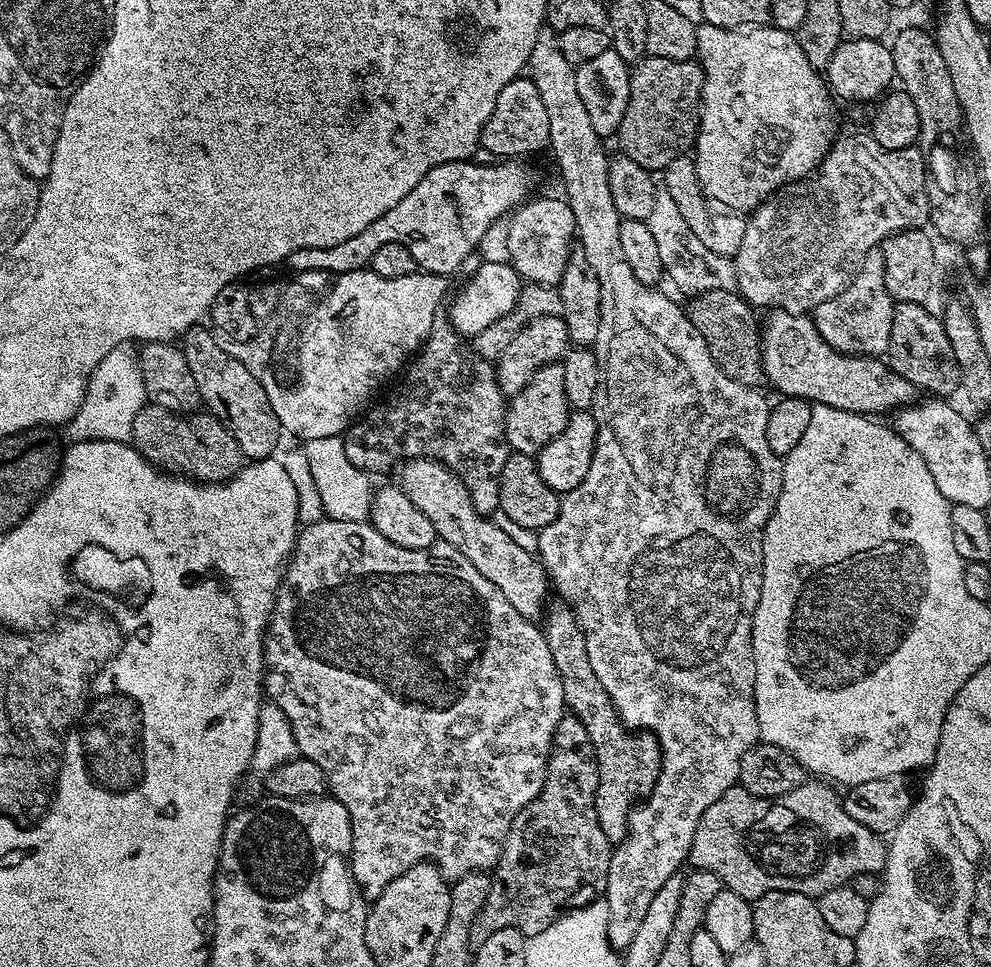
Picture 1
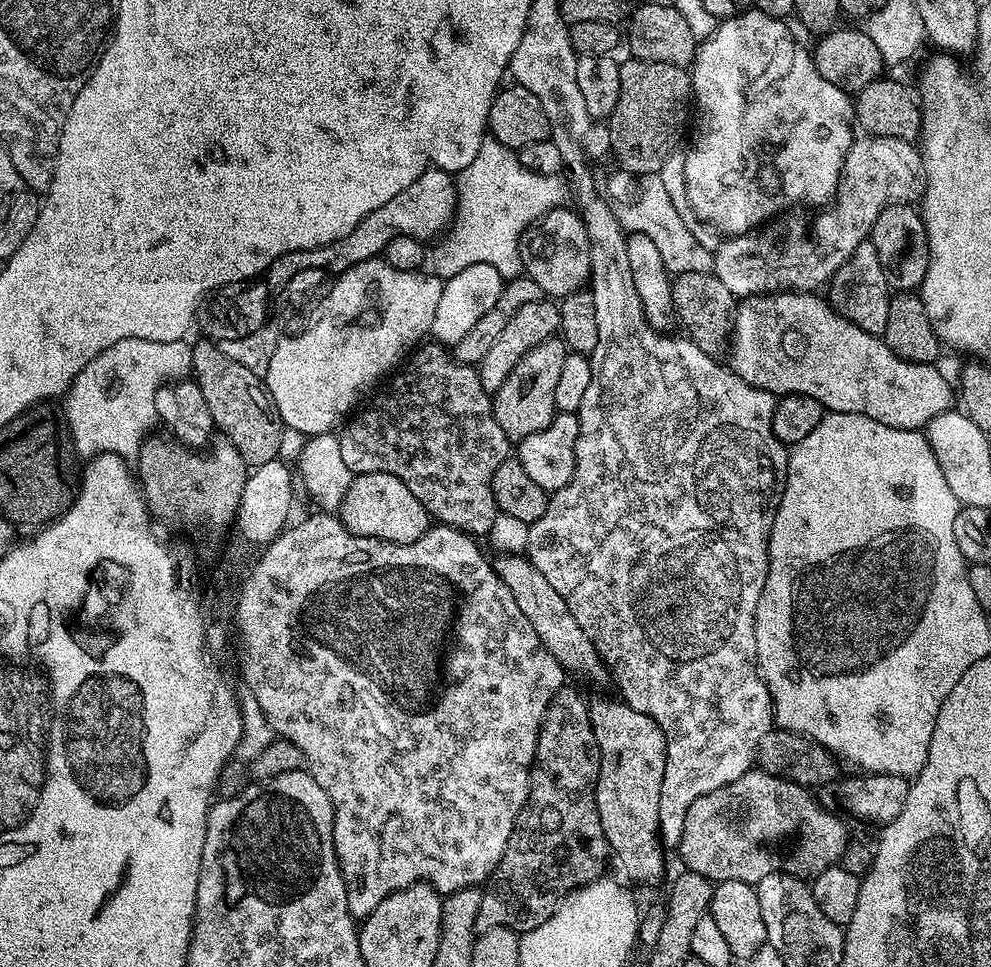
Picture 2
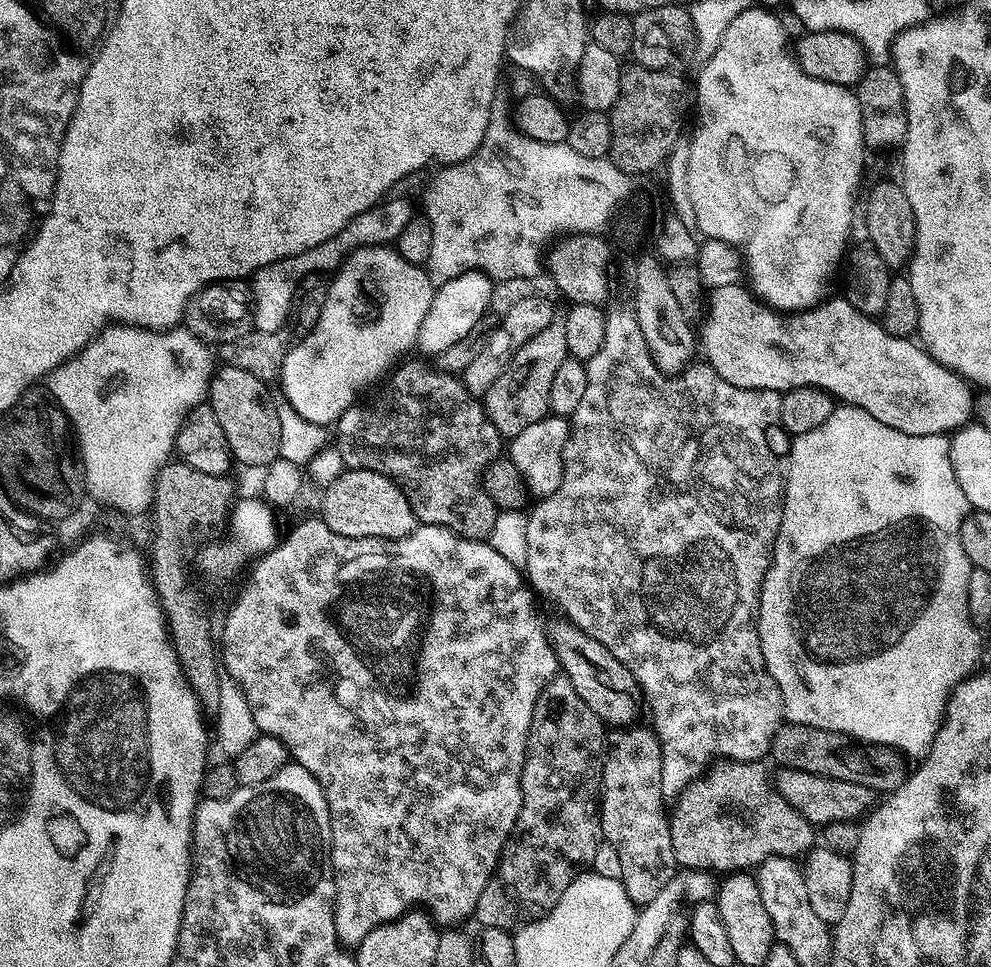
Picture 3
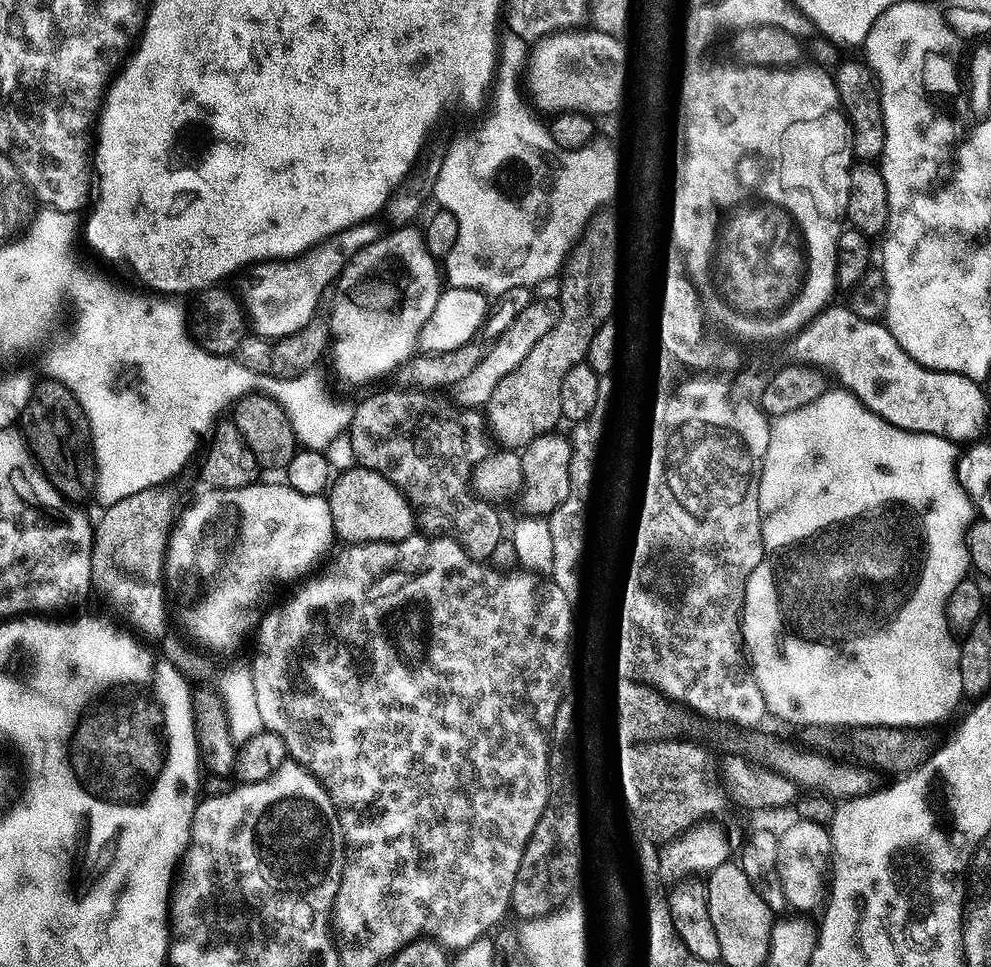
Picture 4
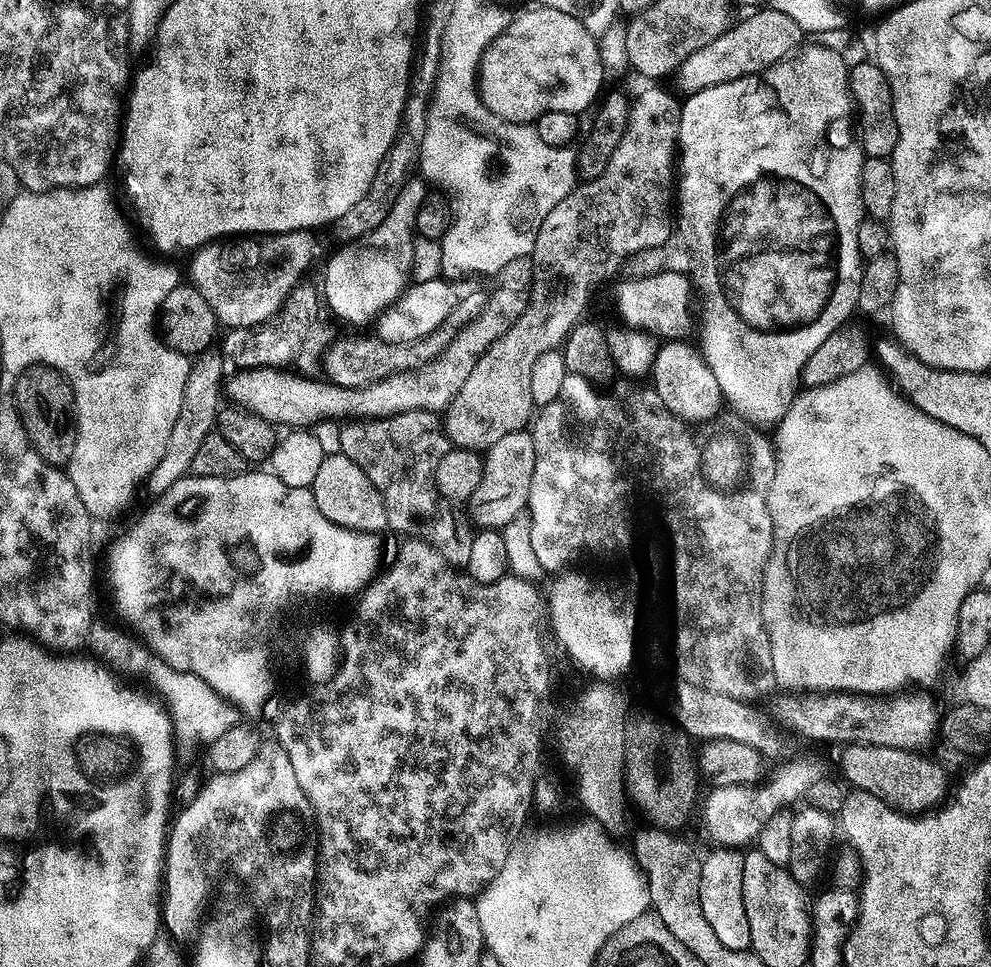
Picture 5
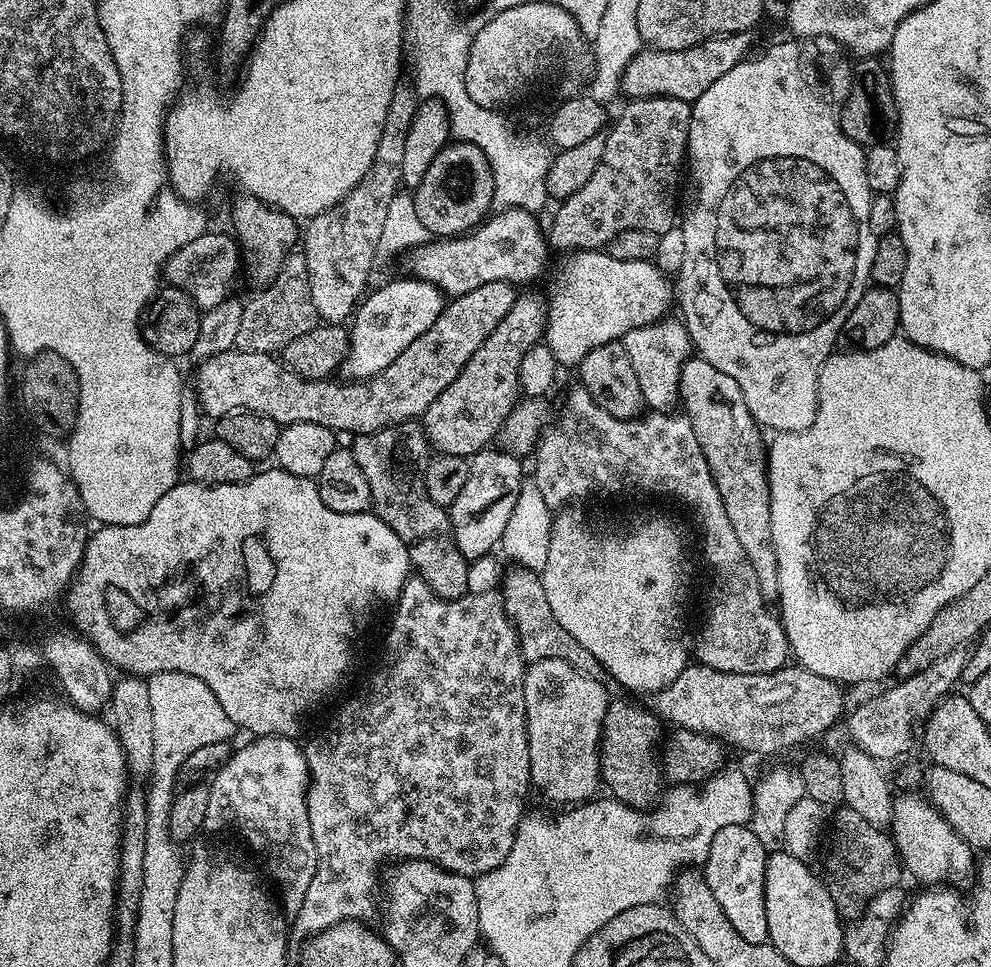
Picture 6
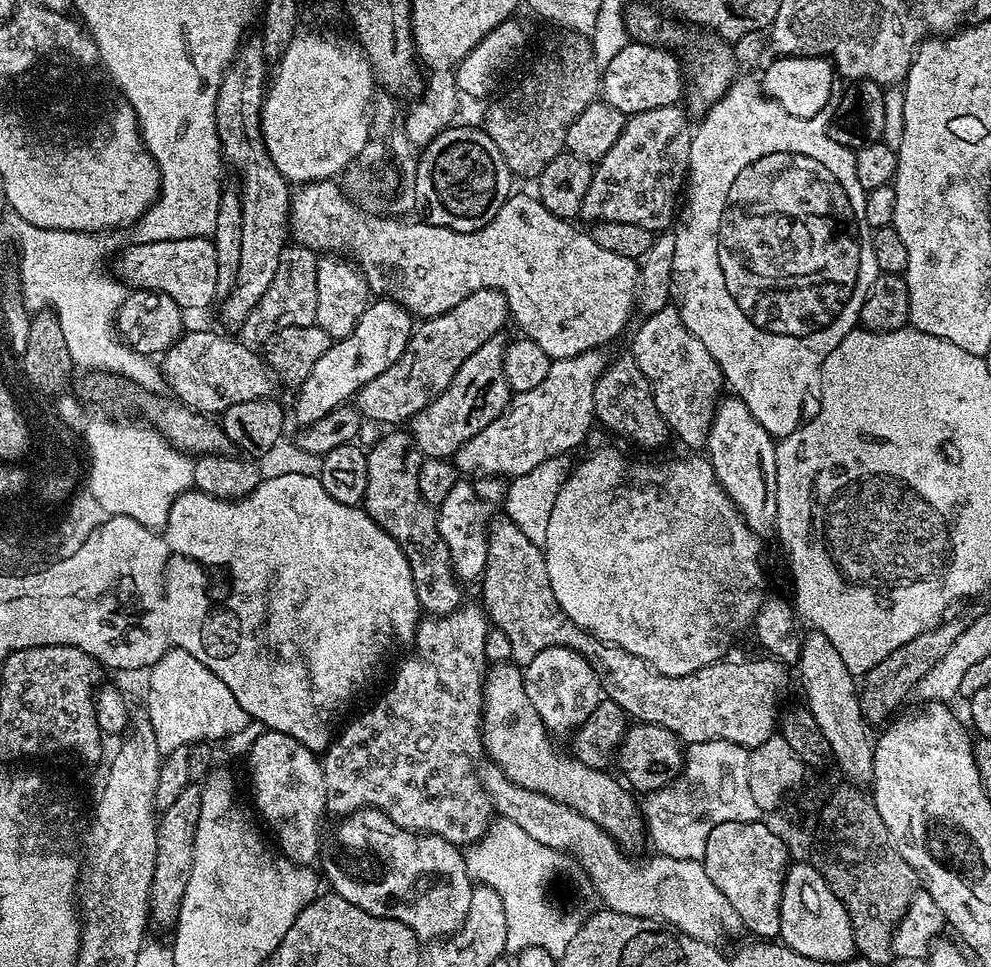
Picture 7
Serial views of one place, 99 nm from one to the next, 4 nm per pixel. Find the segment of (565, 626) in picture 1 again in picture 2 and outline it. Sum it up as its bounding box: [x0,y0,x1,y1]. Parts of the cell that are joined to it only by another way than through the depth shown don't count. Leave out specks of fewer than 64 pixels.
[588,700,668,884]

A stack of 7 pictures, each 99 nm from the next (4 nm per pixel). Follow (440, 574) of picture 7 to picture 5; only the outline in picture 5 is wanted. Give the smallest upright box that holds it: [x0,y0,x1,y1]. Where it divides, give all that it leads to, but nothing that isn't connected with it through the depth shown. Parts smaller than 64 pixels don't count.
[339,410,455,542]

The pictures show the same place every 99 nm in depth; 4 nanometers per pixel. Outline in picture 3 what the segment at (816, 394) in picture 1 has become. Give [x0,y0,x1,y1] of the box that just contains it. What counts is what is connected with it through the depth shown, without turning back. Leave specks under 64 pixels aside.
[698,283,974,436]

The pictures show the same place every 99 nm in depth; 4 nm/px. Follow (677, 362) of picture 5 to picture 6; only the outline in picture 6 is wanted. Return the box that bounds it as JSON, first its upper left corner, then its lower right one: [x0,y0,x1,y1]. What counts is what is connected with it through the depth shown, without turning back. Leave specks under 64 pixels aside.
[678,358,780,601]

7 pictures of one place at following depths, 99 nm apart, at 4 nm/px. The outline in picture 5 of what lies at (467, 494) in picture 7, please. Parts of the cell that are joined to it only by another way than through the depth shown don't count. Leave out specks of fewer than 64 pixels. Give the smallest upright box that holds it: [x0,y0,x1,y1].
[466,430,536,530]

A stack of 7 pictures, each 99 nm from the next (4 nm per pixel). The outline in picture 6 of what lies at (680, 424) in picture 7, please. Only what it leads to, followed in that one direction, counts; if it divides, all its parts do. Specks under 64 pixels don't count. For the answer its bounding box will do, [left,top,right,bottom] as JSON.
[623,318,693,410]

